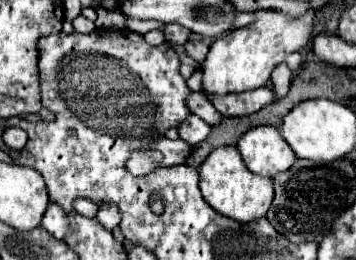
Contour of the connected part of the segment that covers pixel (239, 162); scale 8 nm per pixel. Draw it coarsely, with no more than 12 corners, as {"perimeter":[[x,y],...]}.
{"perimeter":[[236,146],[198,168],[200,192],[238,222],[266,216],[272,180],[250,172]]}

